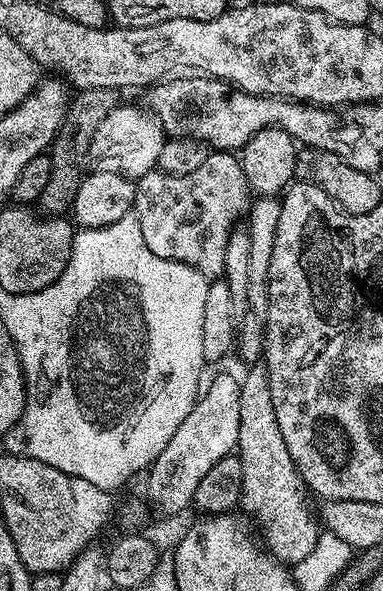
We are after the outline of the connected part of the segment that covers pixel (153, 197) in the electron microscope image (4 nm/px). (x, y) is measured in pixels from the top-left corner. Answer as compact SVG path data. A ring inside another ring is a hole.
M211 152L207 160L203 160L203 164L195 168L195 172L187 172L187 176L171 176L155 169L136 179L136 183L132 213L139 220L139 232L143 232L147 248L151 248L155 256L187 264L190 269L198 270L206 280L220 279L225 272L227 240L240 223L237 221L240 218L242 221L248 215L251 205L251 191L243 176L238 155L233 152Z

